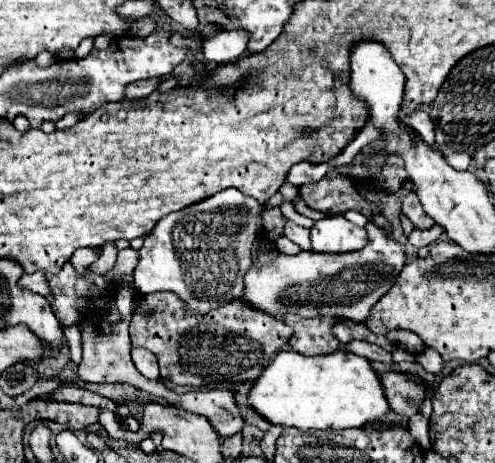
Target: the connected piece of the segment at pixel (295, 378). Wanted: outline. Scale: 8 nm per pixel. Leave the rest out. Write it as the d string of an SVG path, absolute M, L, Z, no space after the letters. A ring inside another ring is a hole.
M280 351L254 383L248 405L270 423L298 427L302 431L366 429L376 423L382 425L384 417L390 413L378 371L374 371L366 357L348 351L314 357L298 355L296 351Z

